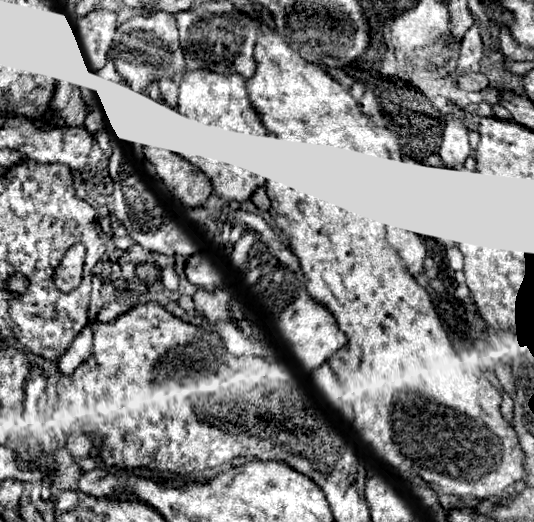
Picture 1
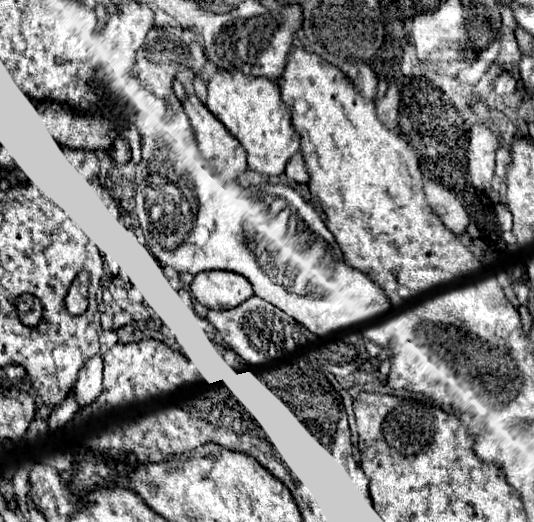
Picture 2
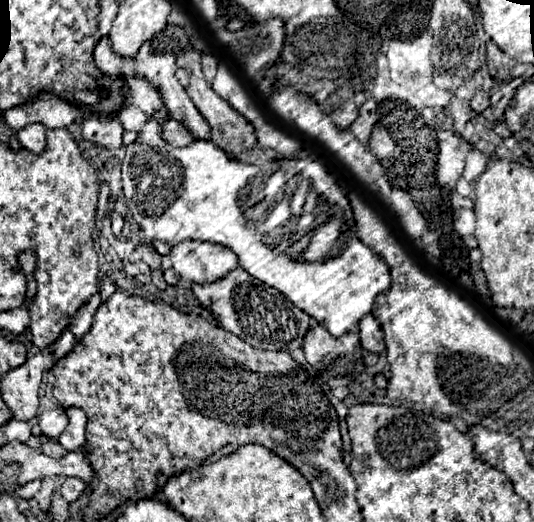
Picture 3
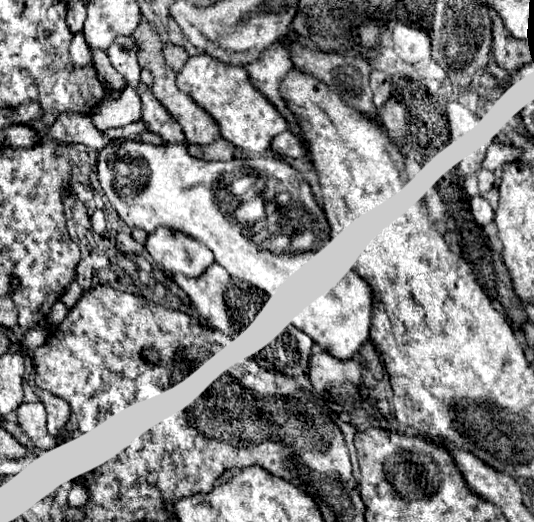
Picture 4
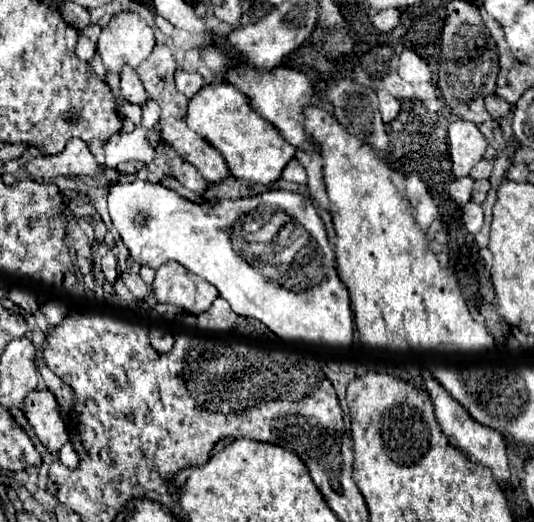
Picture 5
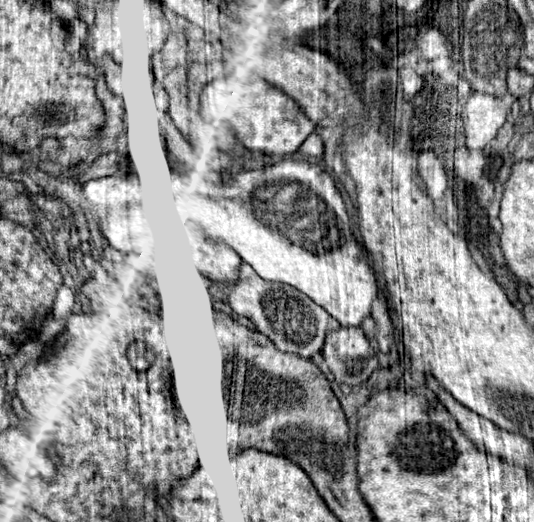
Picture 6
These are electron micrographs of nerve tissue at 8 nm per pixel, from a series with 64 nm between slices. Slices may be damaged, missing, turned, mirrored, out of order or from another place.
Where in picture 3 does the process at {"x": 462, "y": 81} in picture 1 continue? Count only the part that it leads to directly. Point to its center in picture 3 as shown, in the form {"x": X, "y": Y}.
{"x": 480, "y": 101}

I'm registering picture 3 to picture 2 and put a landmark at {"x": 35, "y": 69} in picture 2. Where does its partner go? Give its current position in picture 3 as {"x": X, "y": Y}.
{"x": 20, "y": 56}

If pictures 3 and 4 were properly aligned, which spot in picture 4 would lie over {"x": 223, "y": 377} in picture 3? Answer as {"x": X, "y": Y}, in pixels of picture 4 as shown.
{"x": 223, "y": 393}

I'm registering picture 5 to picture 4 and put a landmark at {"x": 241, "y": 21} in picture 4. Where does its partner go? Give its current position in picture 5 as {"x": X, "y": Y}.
{"x": 251, "y": 47}

